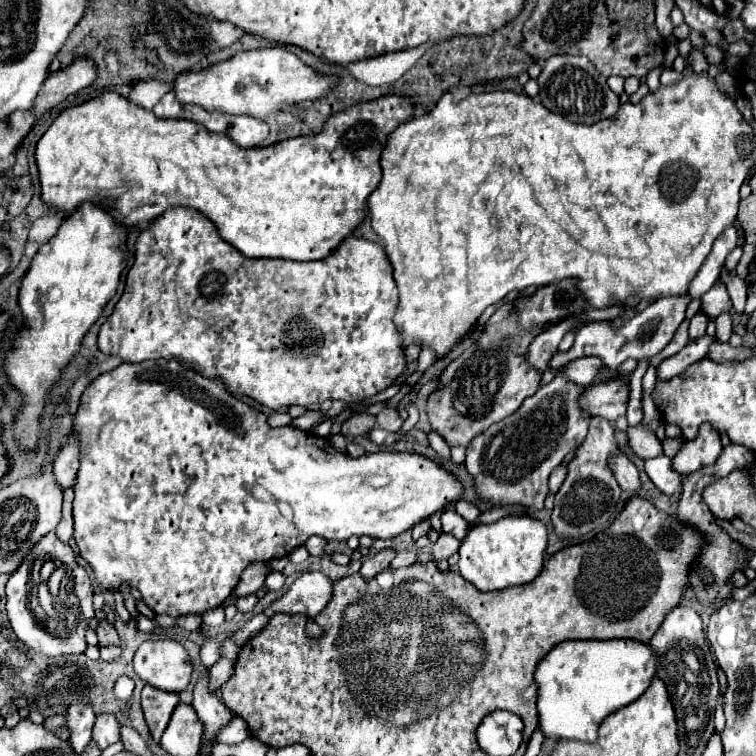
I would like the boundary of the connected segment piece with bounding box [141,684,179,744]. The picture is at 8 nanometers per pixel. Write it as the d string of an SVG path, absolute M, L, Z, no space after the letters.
M147 684L143 688L141 696L143 696L143 714L147 720L149 732L151 732L153 740L159 744L161 734L167 728L175 706L179 704L179 694L163 692L163 690L157 690L157 688Z

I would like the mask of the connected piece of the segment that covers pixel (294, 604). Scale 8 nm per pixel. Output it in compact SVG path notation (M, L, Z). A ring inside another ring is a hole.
M303 572L279 600L263 608L263 614L269 618L273 614L307 614L313 618L329 602L331 580L323 572Z

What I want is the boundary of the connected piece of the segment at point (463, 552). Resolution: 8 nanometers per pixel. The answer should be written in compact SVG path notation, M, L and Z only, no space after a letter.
M509 514L493 524L475 524L459 546L459 572L479 592L521 586L539 576L547 546L547 528L527 514Z

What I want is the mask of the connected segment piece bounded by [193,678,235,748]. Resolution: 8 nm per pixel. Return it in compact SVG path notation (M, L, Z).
M201 678L195 686L195 692L193 692L193 708L199 716L199 720L203 722L203 744L201 744L201 748L215 744L219 730L225 728L235 718L235 714L217 696L213 696L207 690L207 686L209 686L207 678Z

